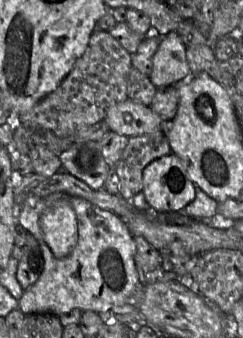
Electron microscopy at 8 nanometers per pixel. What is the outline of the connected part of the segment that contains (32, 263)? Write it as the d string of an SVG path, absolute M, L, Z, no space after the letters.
M28 232L23 256L19 261L16 277L21 287L26 290L33 285L44 270L44 257L37 239Z

